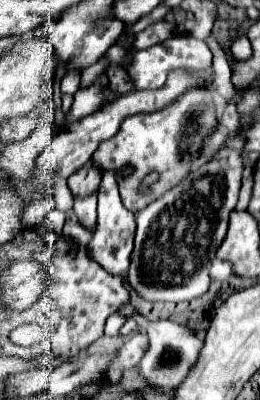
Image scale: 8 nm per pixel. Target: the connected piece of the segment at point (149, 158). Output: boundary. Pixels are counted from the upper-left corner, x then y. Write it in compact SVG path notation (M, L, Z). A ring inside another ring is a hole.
M192 89L176 99L170 107L156 113L140 113L124 119L120 131L110 141L100 143L92 159L108 171L116 171L116 181L120 187L120 197L126 209L140 211L162 193L172 189L180 179L190 171L192 163L198 159L198 151L204 143L204 137L216 127L216 103L212 89ZM124 169L132 169L130 175L124 175ZM150 171L160 173L160 181L152 185L148 195L138 195L138 185Z

